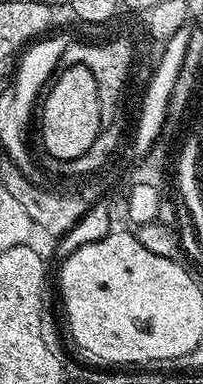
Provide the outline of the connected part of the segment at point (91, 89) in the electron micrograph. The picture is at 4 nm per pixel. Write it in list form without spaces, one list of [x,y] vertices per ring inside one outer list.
[[[64,67],[52,79],[40,103],[39,118],[40,114],[41,142],[51,157],[58,158],[64,164],[70,164],[77,157],[83,156],[103,129],[100,93],[97,90],[95,78],[88,68]]]

